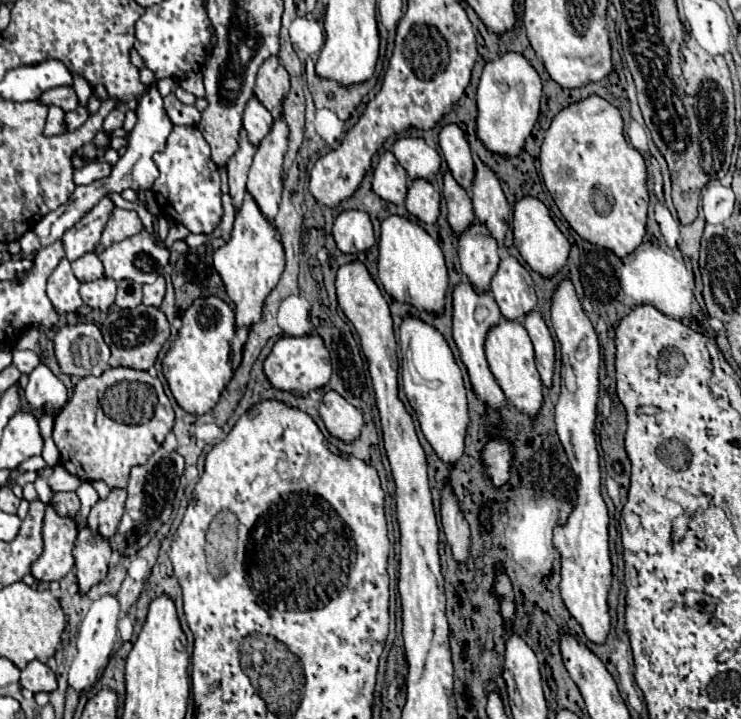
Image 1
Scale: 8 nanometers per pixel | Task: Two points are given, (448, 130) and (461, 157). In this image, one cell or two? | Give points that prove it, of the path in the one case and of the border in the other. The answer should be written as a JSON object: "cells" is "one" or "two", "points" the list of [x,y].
{"cells":"one","points":[[463,153]]}

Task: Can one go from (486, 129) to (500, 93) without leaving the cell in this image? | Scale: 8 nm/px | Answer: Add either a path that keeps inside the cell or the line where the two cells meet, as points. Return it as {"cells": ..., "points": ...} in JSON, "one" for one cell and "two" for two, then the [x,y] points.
{"cells":"one","points":[[490,111]]}

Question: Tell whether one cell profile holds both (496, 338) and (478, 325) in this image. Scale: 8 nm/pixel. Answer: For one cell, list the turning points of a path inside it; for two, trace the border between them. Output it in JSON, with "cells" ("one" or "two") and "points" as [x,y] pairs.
{"cells":"two","points":[[502,316],[499,323],[487,331],[485,357],[491,368],[491,373],[493,373],[499,387],[501,387],[505,394],[506,400]]}

